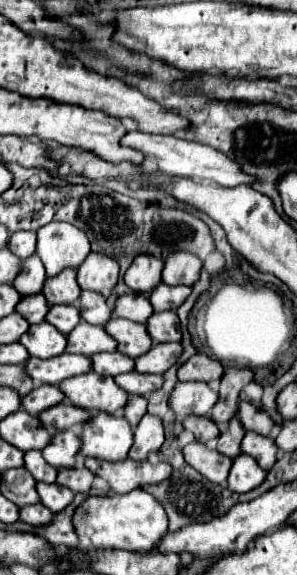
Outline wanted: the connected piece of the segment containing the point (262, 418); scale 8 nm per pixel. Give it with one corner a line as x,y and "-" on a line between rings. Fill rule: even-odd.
240,402
238,406
238,420
242,422
242,426
246,430
252,430
252,432
258,432
262,436
268,436
272,426
274,426
274,420
266,414
266,410
250,404
250,402

